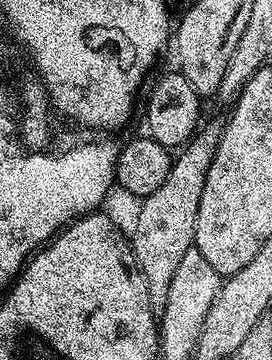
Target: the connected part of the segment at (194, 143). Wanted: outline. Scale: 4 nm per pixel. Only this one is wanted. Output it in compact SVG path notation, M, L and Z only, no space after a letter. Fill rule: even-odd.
M209 125L204 129L205 126L176 154L167 179L163 179L163 187L138 204L141 206L137 209L131 244L137 266L147 283L149 302L154 307L163 307L167 303L171 279L175 279L175 271L179 269L179 263L183 263L183 255L194 248L199 199L203 195L205 176L215 159L217 144L221 142L222 126Z

